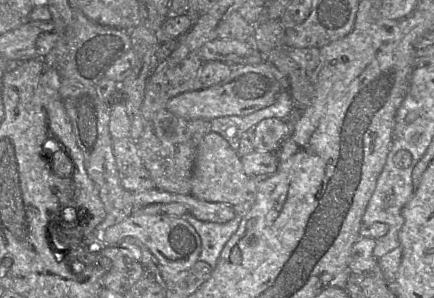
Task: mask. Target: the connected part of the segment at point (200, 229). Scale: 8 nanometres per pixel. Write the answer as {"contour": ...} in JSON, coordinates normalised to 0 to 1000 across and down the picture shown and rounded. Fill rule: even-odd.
{"contour":[[[438,715],[422,728],[449,768],[463,802],[459,876],[475,879],[493,903],[516,826],[546,775],[558,728],[560,718],[548,715],[541,732],[521,748],[463,742]]]}

